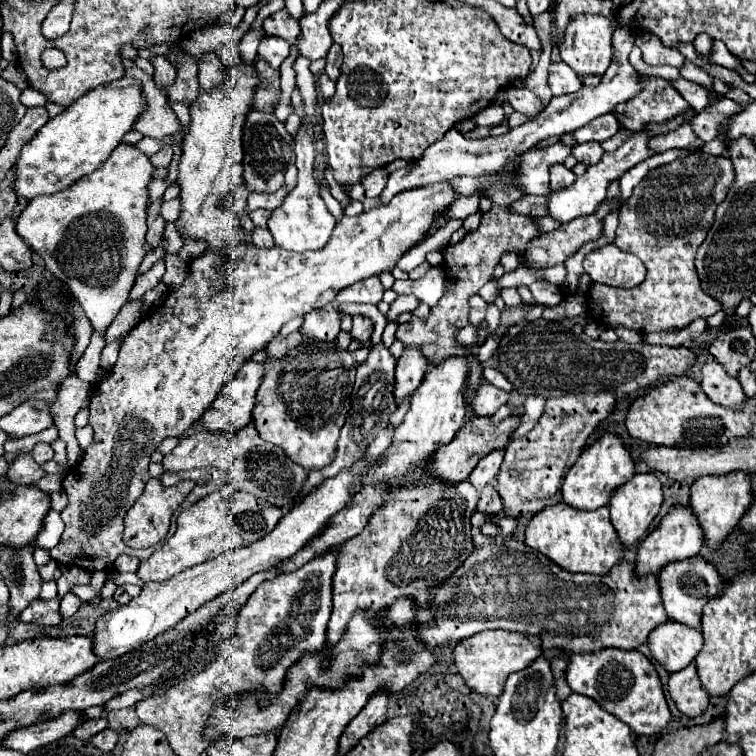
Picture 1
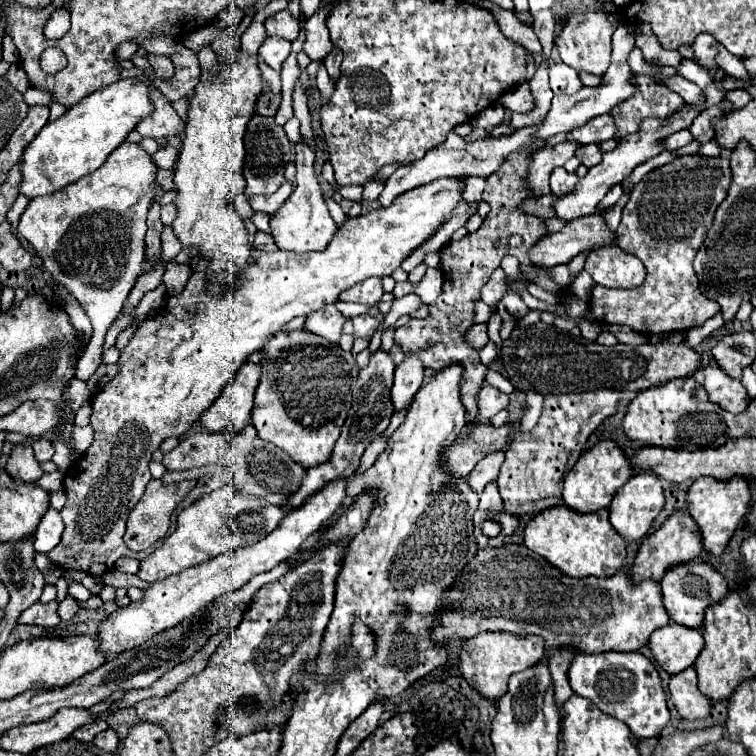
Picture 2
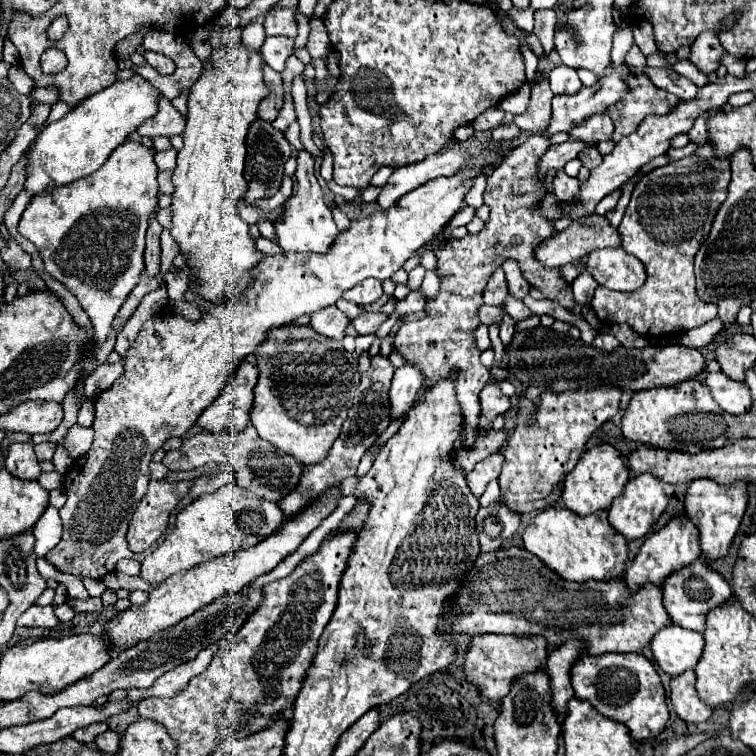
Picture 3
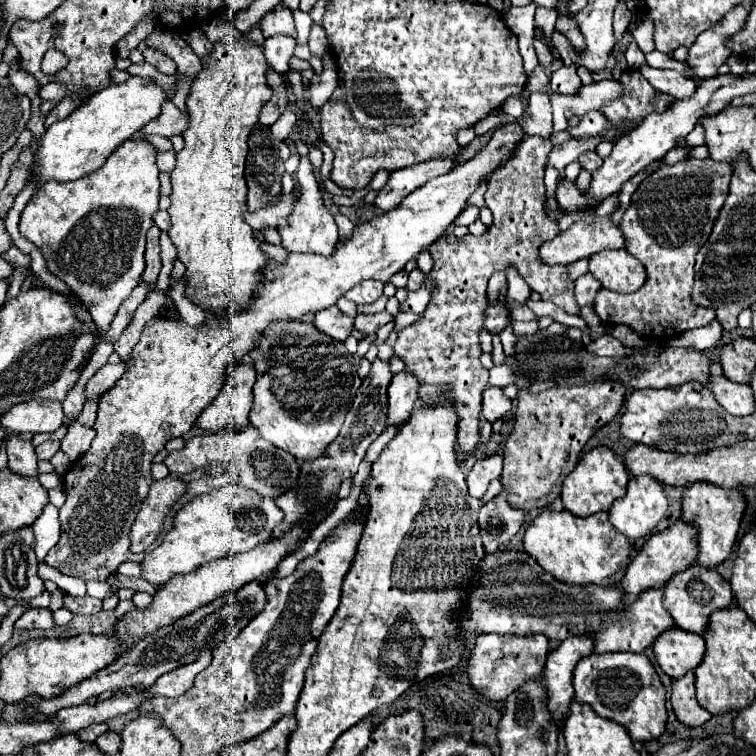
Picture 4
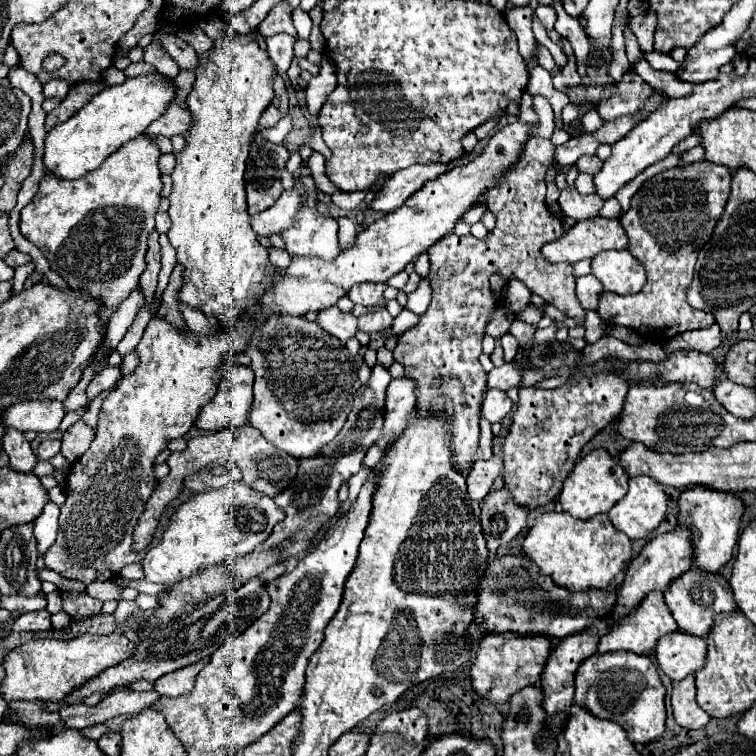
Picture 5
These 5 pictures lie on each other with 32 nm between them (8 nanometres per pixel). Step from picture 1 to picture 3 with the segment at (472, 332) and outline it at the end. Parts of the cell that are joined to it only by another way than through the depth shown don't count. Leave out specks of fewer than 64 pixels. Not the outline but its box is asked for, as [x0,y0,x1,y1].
[474,324,491,351]

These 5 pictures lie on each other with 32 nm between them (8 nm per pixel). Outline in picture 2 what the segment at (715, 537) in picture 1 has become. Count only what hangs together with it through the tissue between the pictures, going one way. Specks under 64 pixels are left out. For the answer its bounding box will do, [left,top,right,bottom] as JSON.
[688,476,750,556]

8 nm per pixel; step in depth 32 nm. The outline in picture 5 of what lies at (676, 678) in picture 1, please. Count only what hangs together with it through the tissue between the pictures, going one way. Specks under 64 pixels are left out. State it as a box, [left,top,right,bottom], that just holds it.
[672,676,710,728]

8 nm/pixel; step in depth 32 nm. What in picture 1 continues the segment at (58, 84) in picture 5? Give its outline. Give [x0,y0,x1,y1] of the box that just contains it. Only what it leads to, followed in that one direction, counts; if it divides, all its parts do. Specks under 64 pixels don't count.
[20,86,48,108]

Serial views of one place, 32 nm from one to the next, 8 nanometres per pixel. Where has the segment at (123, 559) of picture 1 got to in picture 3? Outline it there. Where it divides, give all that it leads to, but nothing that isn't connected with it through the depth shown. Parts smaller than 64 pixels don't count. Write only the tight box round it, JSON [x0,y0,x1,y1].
[116,560,140,576]

